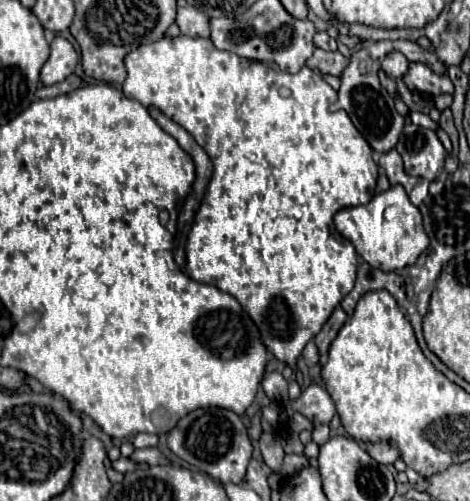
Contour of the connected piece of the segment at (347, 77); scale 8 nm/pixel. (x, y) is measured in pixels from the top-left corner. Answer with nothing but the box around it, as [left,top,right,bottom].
[334,40,447,154]

